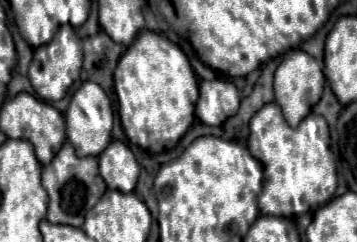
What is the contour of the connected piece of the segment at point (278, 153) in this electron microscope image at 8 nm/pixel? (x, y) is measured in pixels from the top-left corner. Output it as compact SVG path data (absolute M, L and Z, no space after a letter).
M266 103L250 119L248 149L264 165L263 187L258 205L262 215L297 217L332 199L338 179L330 149L330 131L324 117L310 113L298 127L290 127L276 103Z

